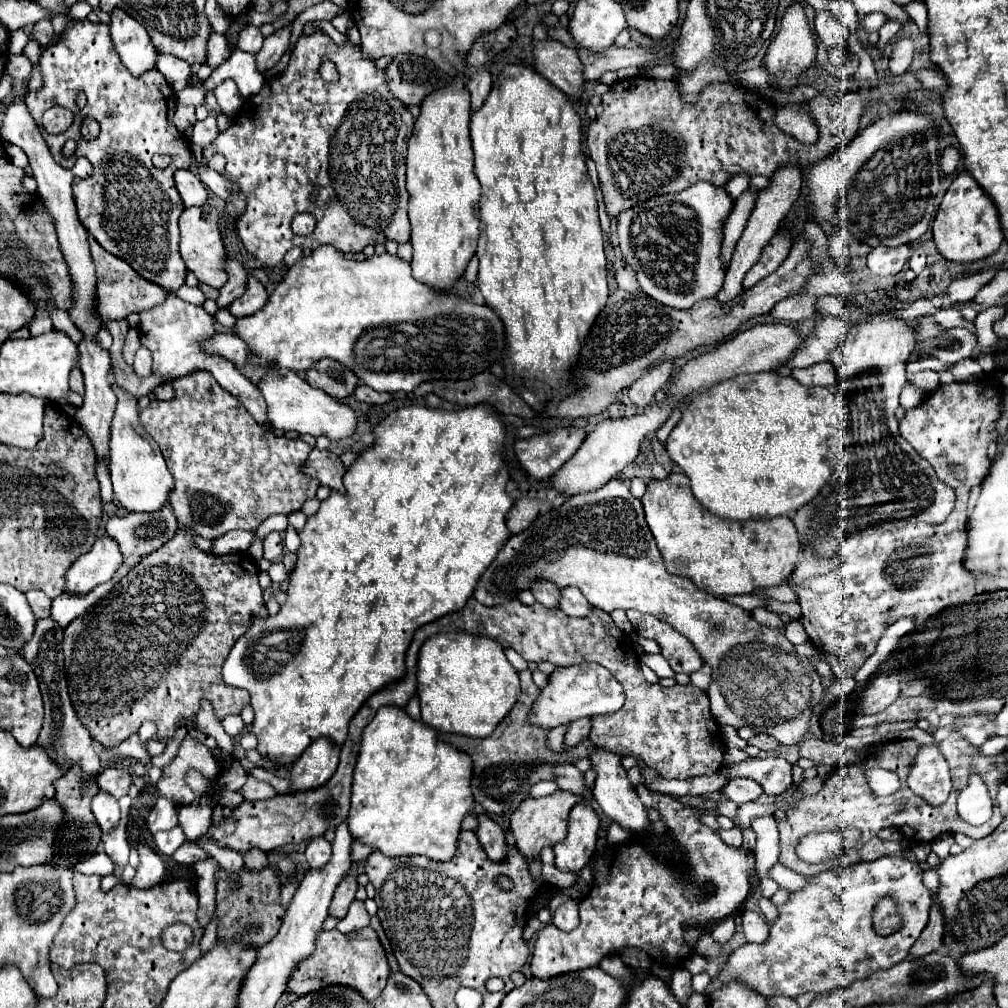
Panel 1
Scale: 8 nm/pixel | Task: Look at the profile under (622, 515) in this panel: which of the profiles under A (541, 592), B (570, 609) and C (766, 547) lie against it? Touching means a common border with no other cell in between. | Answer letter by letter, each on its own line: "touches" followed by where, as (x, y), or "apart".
A: touches (544, 581)
B: touches (581, 592)
C: touches (663, 561)

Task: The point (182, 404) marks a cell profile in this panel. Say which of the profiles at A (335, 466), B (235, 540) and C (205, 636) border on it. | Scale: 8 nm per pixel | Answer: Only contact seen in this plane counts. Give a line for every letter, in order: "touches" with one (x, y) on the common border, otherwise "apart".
A: touches (304, 472)
B: touches (235, 529)
C: touches (188, 529)

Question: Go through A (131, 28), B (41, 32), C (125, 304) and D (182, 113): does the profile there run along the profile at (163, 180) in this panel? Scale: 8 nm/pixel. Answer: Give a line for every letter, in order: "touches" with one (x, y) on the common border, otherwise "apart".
A: touches (120, 57)
B: touches (49, 43)
C: touches (129, 265)
D: touches (174, 123)

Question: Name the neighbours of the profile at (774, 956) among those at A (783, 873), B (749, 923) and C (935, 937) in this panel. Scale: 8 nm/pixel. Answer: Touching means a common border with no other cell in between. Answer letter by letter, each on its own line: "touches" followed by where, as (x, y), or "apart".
A: touches (801, 887)
B: touches (760, 943)
C: touches (922, 930)

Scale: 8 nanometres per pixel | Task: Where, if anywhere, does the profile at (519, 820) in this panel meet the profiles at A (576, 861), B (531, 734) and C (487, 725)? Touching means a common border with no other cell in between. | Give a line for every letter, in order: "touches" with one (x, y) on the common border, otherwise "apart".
A: touches (567, 824)
B: touches (519, 805)
C: apart

